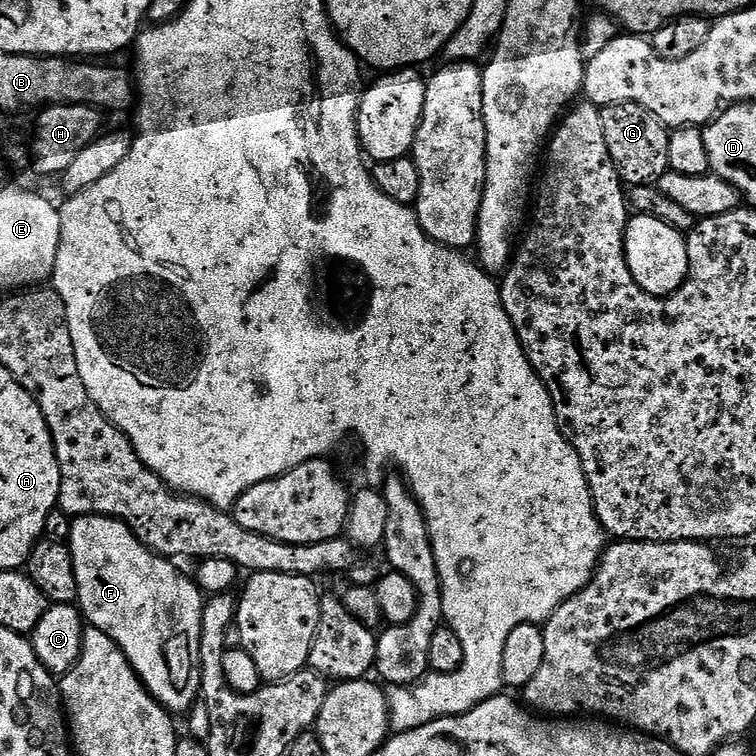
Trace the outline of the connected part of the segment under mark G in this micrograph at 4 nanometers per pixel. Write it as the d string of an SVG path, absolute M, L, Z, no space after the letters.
M605 104L600 108L602 114L602 130L606 133L606 150L610 150L610 158L618 170L621 181L625 185L638 184L655 185L669 171L668 167L668 137L669 129L650 110L637 104Z

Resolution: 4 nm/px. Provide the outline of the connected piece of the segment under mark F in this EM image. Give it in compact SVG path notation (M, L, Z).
M78 516L73 519L72 533L67 541L72 557L74 558L74 574L78 578L78 607L87 623L91 627L102 630L114 638L114 642L126 654L132 669L140 676L140 680L148 688L148 693L155 700L167 708L173 714L187 713L192 705L196 703L201 695L200 691L200 635L202 634L202 610L204 609L205 593L201 592L196 585L195 579L191 575L183 576L175 568L173 561L167 556L159 556L157 552L152 551L148 545L141 542L137 536L128 529L128 525L116 520L112 516Z

